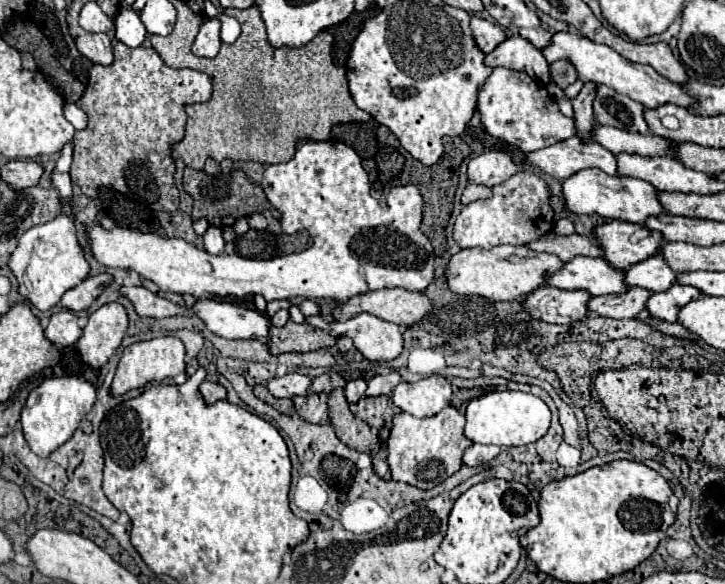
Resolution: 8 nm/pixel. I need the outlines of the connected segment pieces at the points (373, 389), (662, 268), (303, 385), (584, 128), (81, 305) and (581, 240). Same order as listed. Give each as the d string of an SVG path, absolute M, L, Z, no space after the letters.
M392 371L388 375L376 375L368 381L368 389L366 395L368 397L378 397L378 395L390 395L392 389L402 381L398 371Z
M652 255L624 269L624 283L644 287L656 293L656 291L668 291L674 285L674 275L676 273L670 271L670 267L666 267L666 263L658 259L658 255Z
M296 371L286 373L280 379L270 379L268 381L268 391L274 397L296 397L296 395L306 395L310 389L310 377L300 375Z
M586 83L584 89L578 93L578 97L572 101L574 107L574 123L576 123L576 135L582 139L582 143L590 141L590 135L596 127L596 119L592 115L592 101L594 101L594 83Z
M100 273L100 275L88 277L82 283L78 283L76 287L68 289L62 295L62 301L60 303L62 303L62 307L66 307L72 313L84 311L84 309L88 309L92 305L92 301L102 293L102 289L108 283L112 283L112 277L108 273Z
M546 233L542 239L526 243L526 247L530 247L532 251L544 251L550 255L556 255L562 261L570 261L578 255L590 255L590 257L602 257L602 249L594 239L582 237L578 233L570 235L570 237L560 237L556 233Z

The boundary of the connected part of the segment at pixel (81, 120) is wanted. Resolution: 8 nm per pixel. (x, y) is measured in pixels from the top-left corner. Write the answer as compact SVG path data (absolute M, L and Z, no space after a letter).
M66 103L64 105L64 117L76 127L76 129L84 129L86 127L86 113L76 107L74 103Z

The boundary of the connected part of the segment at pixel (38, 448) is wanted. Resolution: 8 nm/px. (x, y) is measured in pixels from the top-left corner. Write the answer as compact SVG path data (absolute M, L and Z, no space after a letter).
M80 377L44 379L36 389L30 391L20 417L24 439L28 441L30 449L40 457L48 457L52 451L56 451L74 435L78 423L92 409L94 401L96 401L96 389L86 379Z

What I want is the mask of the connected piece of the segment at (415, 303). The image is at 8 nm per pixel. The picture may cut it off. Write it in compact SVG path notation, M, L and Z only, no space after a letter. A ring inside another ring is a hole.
M396 287L354 295L340 307L332 309L332 319L346 321L358 313L372 313L378 319L392 321L398 327L406 329L422 319L426 311L430 311L430 299L426 299L426 295Z

